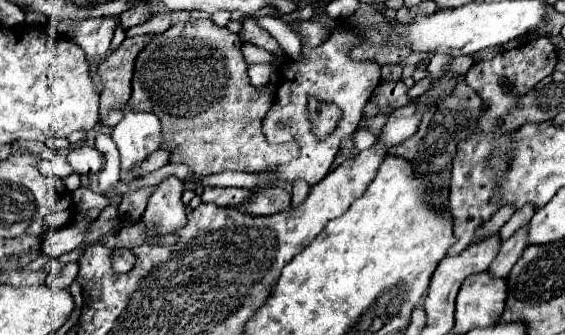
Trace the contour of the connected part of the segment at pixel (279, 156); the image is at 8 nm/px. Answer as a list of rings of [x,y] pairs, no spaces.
[[[196,18],[196,20],[188,20],[184,24],[176,24],[172,26],[170,30],[166,30],[164,34],[156,34],[152,36],[152,40],[144,46],[144,50],[138,54],[136,62],[134,62],[134,78],[132,78],[132,98],[128,100],[128,106],[130,110],[150,110],[154,114],[158,114],[160,122],[162,122],[162,132],[164,132],[164,140],[162,140],[162,148],[170,150],[172,152],[172,158],[170,163],[186,164],[196,178],[206,178],[210,174],[220,174],[220,172],[226,172],[226,170],[236,170],[236,172],[262,172],[266,170],[268,166],[278,166],[278,164],[286,164],[290,162],[292,158],[298,156],[298,146],[296,142],[290,142],[290,144],[268,144],[264,134],[262,134],[262,118],[264,114],[268,112],[268,108],[272,106],[272,92],[274,90],[274,84],[268,82],[266,86],[262,88],[256,88],[250,84],[248,80],[248,74],[246,74],[246,62],[240,54],[240,38],[238,34],[232,34],[228,32],[228,28],[222,28],[222,26],[216,26],[212,20],[204,20],[204,18]]]

